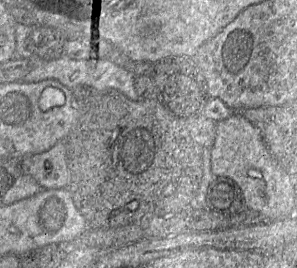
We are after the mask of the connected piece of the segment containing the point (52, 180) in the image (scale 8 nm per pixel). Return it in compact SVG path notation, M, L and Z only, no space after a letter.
M65 140L30 158L29 174L43 189L69 188L71 174L67 164Z

